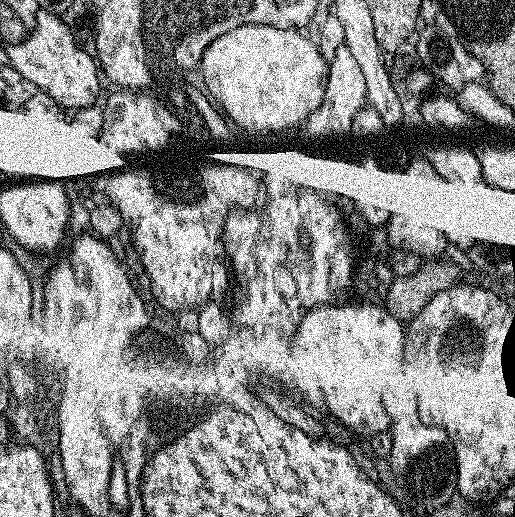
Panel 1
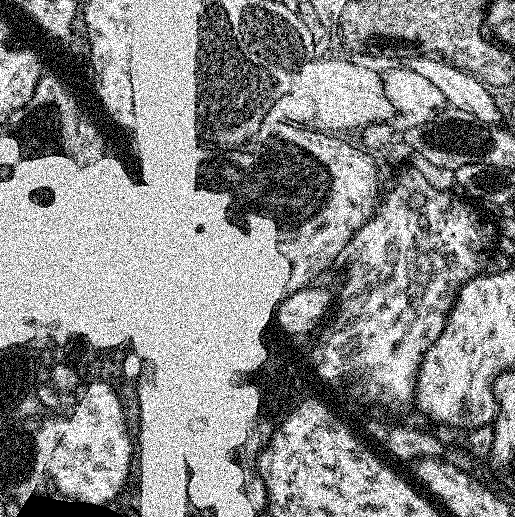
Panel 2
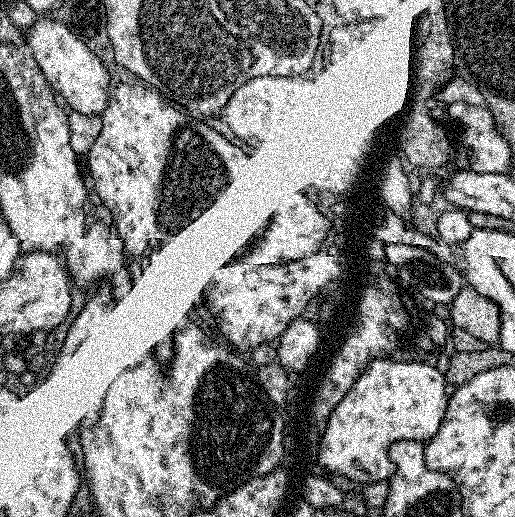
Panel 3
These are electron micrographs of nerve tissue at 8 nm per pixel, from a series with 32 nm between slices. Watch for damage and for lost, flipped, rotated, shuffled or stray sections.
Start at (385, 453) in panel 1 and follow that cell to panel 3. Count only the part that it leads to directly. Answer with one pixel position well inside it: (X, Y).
(375, 494)

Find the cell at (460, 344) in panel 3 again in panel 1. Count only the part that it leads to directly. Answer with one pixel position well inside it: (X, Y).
(403, 263)

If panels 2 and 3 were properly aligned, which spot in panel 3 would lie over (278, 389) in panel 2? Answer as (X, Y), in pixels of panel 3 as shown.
(226, 457)

